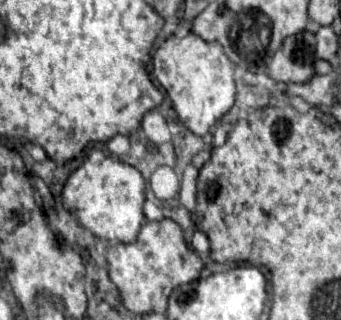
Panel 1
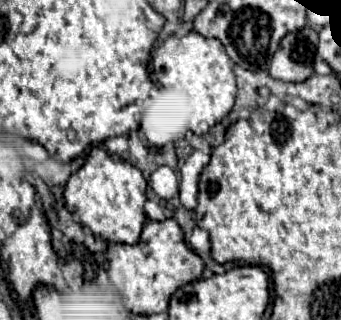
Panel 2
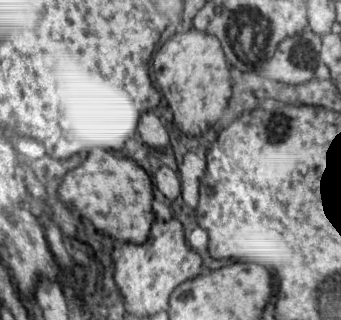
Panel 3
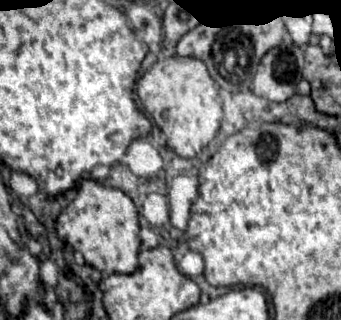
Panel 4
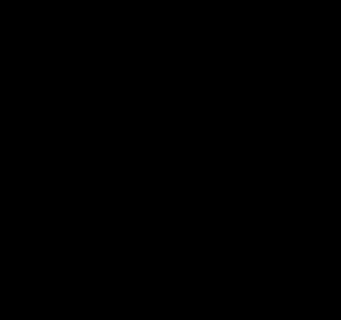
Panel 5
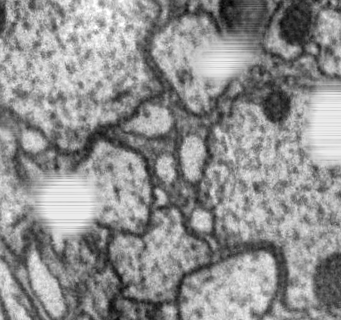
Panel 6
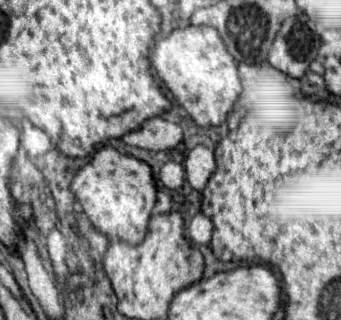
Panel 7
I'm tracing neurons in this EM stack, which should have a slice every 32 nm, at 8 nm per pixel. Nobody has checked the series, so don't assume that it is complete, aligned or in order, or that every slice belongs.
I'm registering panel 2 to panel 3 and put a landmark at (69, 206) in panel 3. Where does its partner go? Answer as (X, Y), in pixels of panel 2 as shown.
(73, 211)

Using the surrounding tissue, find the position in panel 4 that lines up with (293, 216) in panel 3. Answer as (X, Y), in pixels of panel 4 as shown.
(288, 242)

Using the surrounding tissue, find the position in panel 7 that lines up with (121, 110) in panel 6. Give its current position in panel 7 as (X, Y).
(125, 125)

